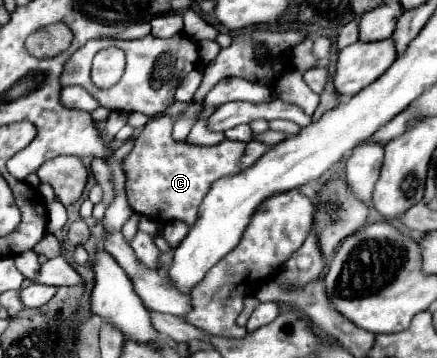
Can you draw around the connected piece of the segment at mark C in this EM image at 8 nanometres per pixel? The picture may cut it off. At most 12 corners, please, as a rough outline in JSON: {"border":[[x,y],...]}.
{"border":[[154,116],[124,158],[146,218],[196,222],[210,186],[240,170],[244,142],[176,142]]}

